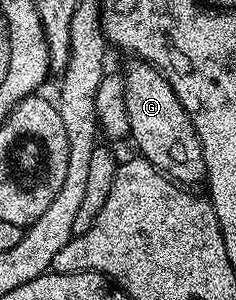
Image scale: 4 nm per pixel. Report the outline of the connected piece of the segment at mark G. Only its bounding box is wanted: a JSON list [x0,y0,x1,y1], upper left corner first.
[121,58,207,186]

